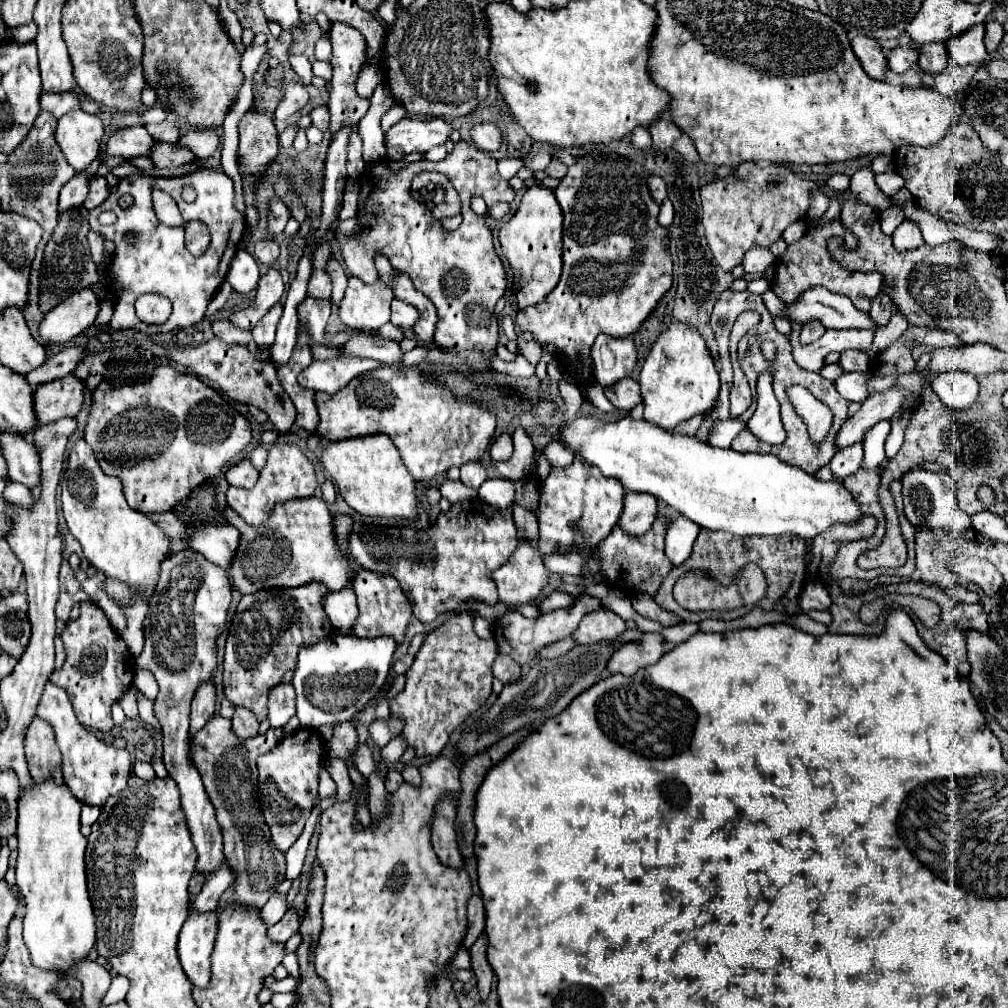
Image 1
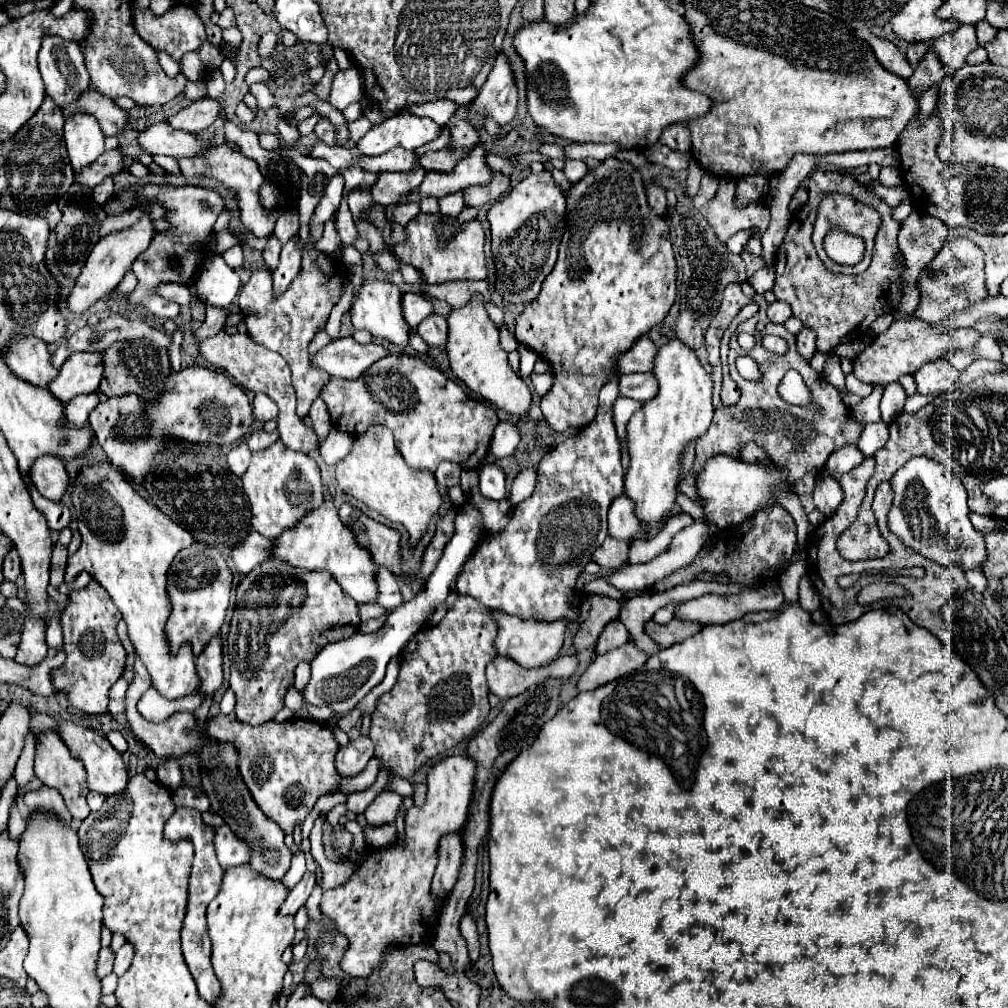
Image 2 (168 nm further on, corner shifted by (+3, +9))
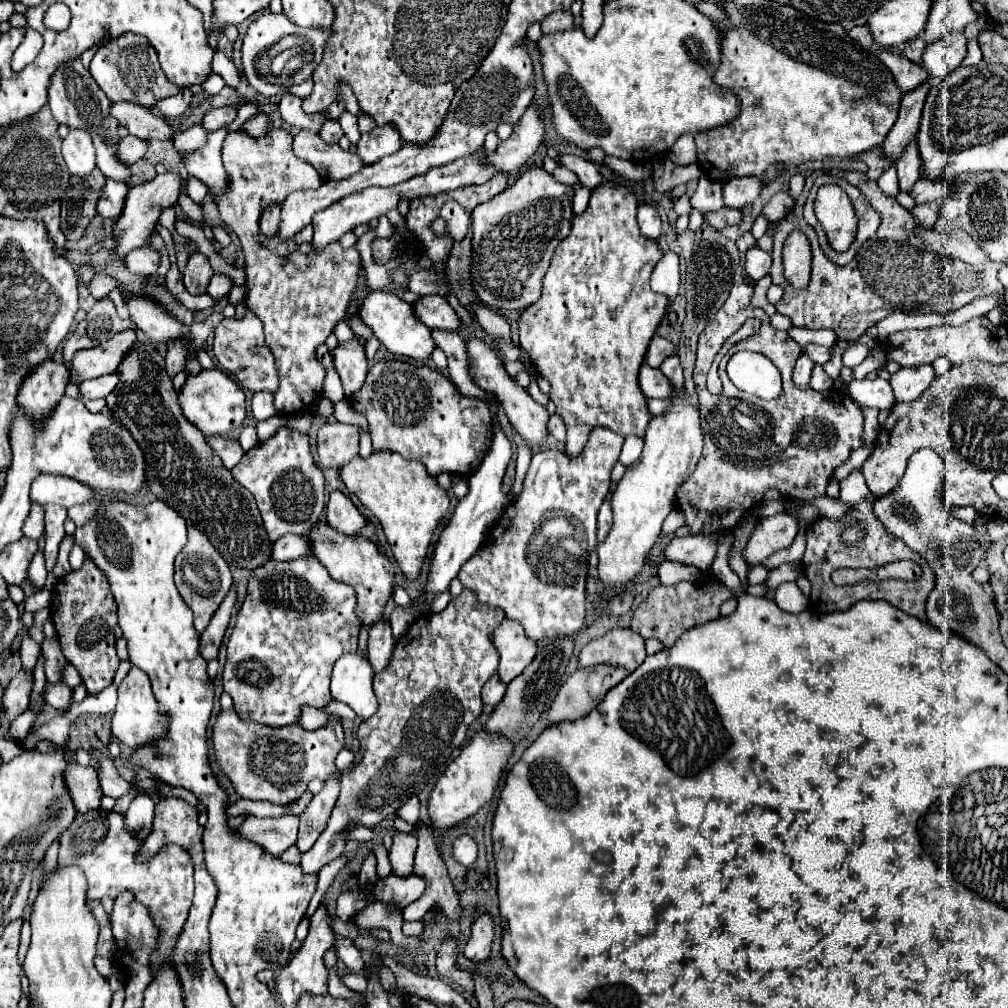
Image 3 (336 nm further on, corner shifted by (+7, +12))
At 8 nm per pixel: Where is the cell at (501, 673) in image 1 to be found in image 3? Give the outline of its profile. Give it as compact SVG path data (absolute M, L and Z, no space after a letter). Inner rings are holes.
M493 675L493 677L483 685L483 693L481 693L481 697L483 697L485 703L497 705L497 703L503 699L505 689L507 689L507 685L505 685L497 675Z

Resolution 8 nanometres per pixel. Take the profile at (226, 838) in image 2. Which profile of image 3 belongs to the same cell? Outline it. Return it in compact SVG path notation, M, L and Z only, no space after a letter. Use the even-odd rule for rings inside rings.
M285 815L277 819L249 817L237 829L237 833L239 837L253 841L255 845L261 845L267 853L279 857L283 851L295 845L297 829L299 829L299 817L295 815Z

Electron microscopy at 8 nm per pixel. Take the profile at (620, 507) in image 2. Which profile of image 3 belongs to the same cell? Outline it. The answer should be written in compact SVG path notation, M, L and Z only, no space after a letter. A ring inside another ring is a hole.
M605 499L599 509L599 521L597 521L597 539L605 541L609 529L613 525L613 511L611 511L611 499Z

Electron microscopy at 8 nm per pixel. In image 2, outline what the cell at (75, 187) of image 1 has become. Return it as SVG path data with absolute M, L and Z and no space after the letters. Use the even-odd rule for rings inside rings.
M115 148L101 154L99 160L95 160L89 168L85 168L85 172L77 172L75 180L85 186L97 186L105 178L119 174L123 168L125 168L125 158L121 154L121 148Z

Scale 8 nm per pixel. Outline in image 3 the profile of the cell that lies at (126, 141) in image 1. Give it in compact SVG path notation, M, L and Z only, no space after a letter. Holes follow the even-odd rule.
M227 125L211 131L209 141L197 153L179 153L181 163L185 165L189 175L199 177L203 183L209 185L209 195L223 193L227 185L225 169L221 167L221 143L227 137Z

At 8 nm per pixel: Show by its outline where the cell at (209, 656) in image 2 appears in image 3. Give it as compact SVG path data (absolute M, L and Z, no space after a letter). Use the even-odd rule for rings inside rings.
M231 587L229 595L223 599L223 603L219 605L219 609L211 617L207 629L201 633L199 651L201 651L201 655L203 655L205 661L215 659L217 653L219 653L221 641L223 641L223 635L225 635L225 629L227 629L229 619L231 619L231 611L235 607L235 599L237 599L237 593L235 593L235 587Z

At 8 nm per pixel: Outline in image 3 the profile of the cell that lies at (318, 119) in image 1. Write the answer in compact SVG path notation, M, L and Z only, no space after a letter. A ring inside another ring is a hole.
M327 119L327 121L323 123L323 127L321 127L319 135L321 135L321 139L323 139L323 141L337 143L337 141L343 137L343 129L341 129L341 125L339 125L337 121L331 121L331 119Z

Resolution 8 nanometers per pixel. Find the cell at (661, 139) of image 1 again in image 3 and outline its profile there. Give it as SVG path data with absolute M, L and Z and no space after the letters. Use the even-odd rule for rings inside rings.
M683 133L673 147L669 149L667 157L675 163L675 165L691 165L697 161L697 153L695 153L695 141L693 141L693 133Z

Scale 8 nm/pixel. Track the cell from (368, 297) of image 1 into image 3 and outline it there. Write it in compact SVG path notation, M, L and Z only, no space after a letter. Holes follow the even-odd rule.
M371 291L365 297L365 303L361 303L361 307L359 307L359 317L377 335L381 345L385 345L395 355L403 355L403 357L409 357L415 361L425 361L431 357L431 351L435 349L435 343L431 339L431 329L415 319L413 305L399 299L393 293Z

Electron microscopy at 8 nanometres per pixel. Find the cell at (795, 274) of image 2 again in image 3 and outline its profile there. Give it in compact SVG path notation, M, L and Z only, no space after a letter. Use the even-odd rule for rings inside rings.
M855 173L855 185L861 189L861 193L867 195L869 203L879 211L881 215L881 227L877 229L877 233L869 239L869 243L863 245L863 273L859 269L859 261L853 259L849 265L845 267L837 267L837 265L829 265L829 261L825 259L825 265L817 265L817 257L815 257L815 235L813 229L807 225L807 221L803 219L803 205L805 205L805 193L803 197L797 201L795 209L783 217L781 221L777 221L775 225L775 237L773 237L773 265L771 265L771 279L773 283L781 285L785 295L783 299L775 305L779 313L787 315L791 319L793 325L797 327L809 327L809 329L831 329L837 333L837 339L841 341L855 341L859 339L869 327L873 327L875 323L879 323L881 319L885 319L887 315L895 313L895 311L903 311L903 313L949 313L955 309L965 307L967 303L971 303L975 297L983 297L989 293L995 293L1001 289L1001 283L997 279L997 273L1001 269L1001 263L991 261L987 257L987 253L979 247L979 243L975 243L963 229L953 229L953 231L945 231L945 233L937 233L935 229L919 229L913 219L911 213L901 207L895 199L887 197L875 181L869 181L867 177ZM801 229L807 237L812 251L812 271L811 279L805 289L793 289L789 285L789 281L785 281L785 273L783 273L783 265L781 265L781 245L785 241L785 237L795 231Z

